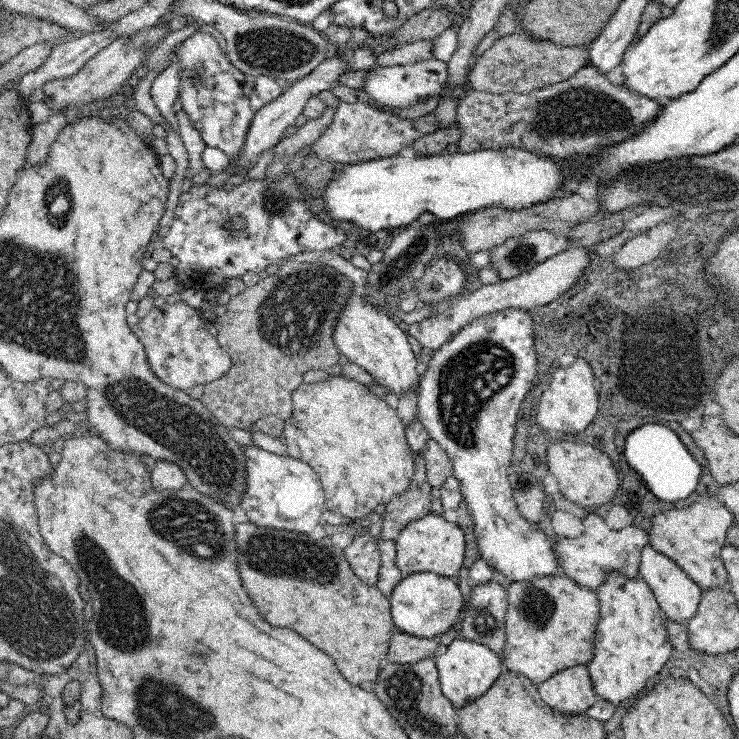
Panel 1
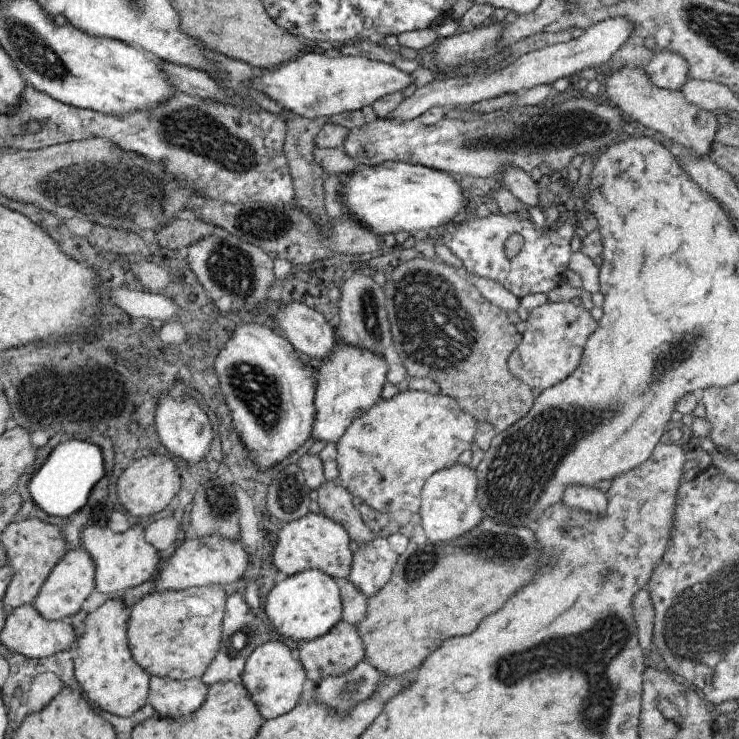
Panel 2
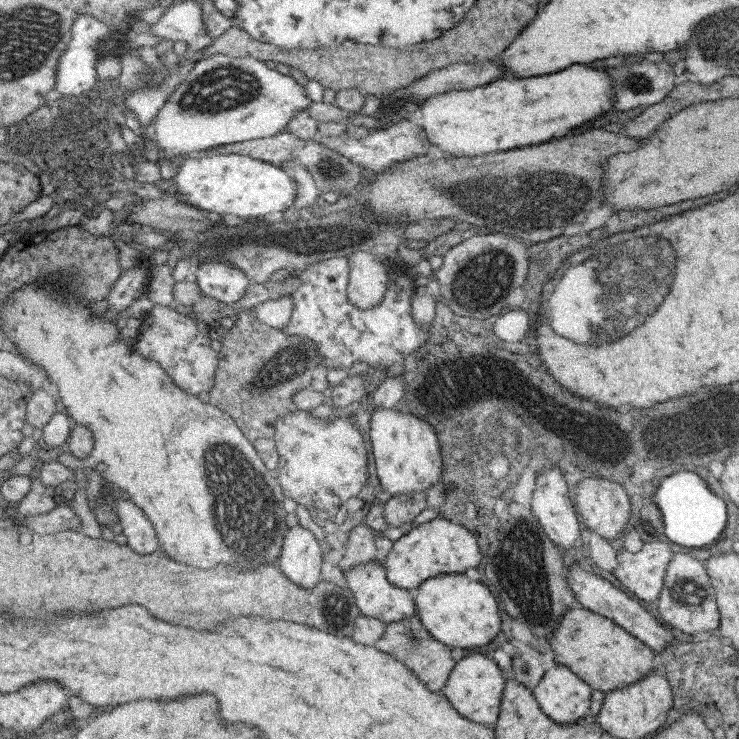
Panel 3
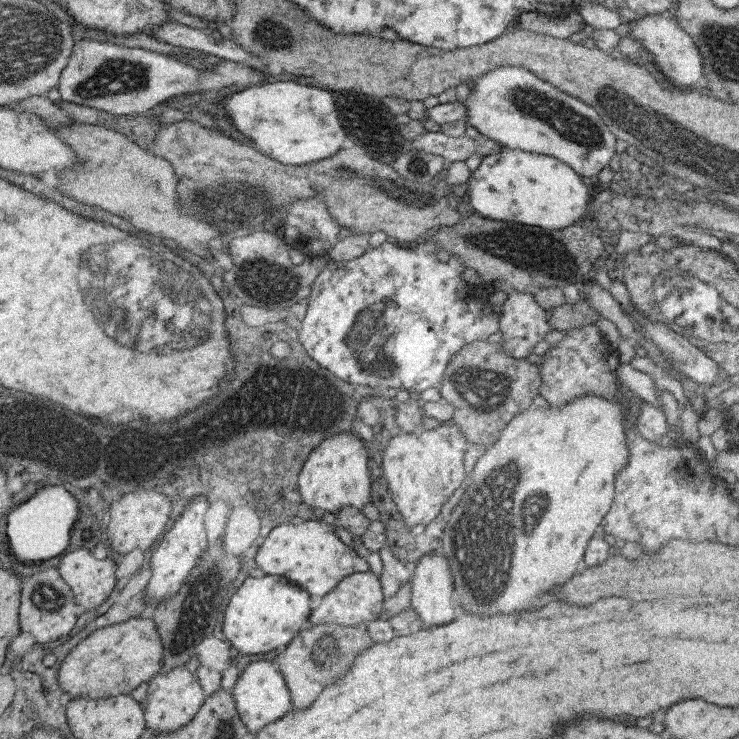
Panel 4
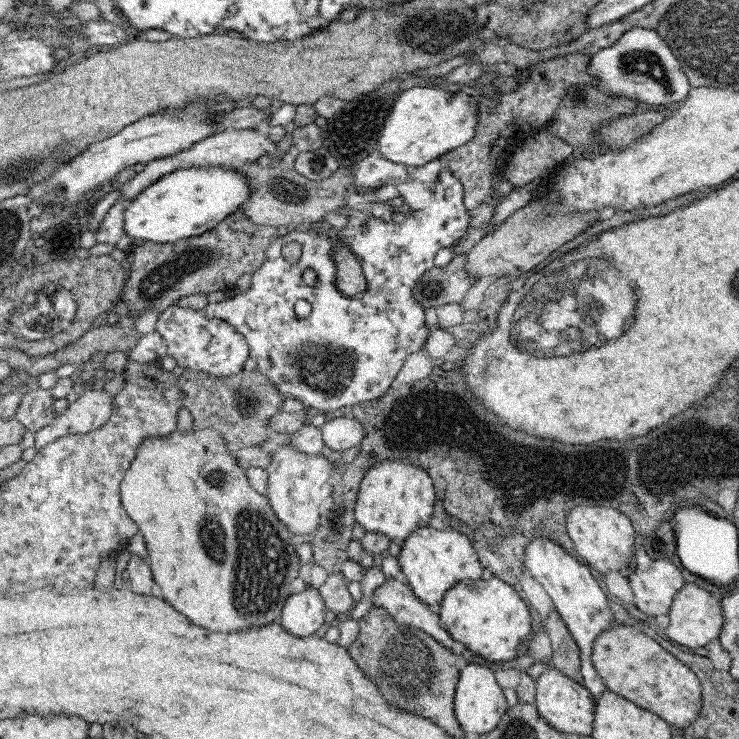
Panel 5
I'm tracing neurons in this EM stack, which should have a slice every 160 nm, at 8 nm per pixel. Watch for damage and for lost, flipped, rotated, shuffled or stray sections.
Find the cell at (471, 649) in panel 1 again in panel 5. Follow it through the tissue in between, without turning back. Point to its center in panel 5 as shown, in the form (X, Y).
(479, 702)

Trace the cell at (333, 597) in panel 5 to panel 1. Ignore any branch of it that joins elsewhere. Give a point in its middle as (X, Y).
(416, 505)

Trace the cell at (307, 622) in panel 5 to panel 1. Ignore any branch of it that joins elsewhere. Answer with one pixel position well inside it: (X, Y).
(284, 494)

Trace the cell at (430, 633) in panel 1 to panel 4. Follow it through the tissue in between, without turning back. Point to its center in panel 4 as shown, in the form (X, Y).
(264, 615)

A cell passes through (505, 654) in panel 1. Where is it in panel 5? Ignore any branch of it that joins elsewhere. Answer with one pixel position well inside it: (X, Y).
(631, 664)

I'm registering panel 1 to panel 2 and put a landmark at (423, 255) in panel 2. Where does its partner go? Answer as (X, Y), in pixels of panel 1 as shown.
(315, 255)

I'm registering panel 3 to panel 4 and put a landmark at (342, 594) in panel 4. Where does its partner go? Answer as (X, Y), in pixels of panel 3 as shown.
(396, 594)

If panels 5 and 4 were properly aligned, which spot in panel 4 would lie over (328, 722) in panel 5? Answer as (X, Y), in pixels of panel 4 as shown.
(410, 722)

